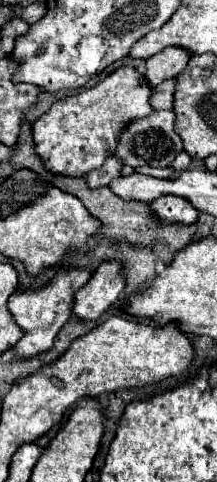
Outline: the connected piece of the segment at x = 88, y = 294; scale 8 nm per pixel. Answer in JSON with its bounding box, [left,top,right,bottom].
[74,263,124,319]

